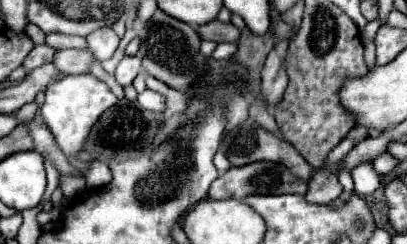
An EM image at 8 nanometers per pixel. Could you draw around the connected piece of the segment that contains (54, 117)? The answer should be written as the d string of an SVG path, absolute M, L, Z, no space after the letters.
M92 74L66 76L64 80L48 86L46 100L42 104L42 116L44 116L46 126L54 134L60 150L66 156L76 156L86 144L86 138L94 122L98 122L98 118L106 112L106 108L114 106L114 102L118 102L118 98L110 92L110 88L102 80L94 78Z

